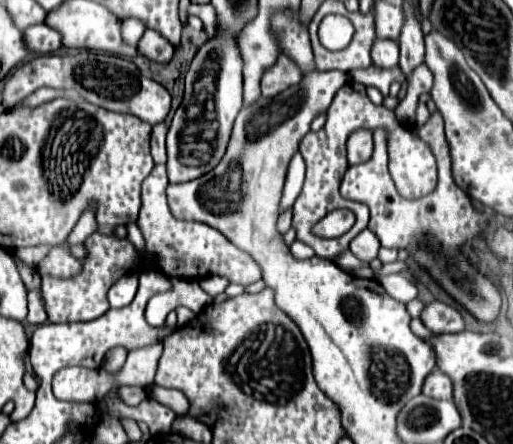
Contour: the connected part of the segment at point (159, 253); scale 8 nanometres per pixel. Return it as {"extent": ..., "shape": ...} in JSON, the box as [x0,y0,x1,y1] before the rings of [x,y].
{"extent":[42,165,262,323],"shape":[[[156,165],[148,179],[144,179],[142,183],[141,207],[136,223],[144,235],[144,251],[136,251],[136,247],[128,239],[94,233],[84,241],[86,259],[82,261],[82,271],[78,275],[68,279],[52,275],[42,277],[42,293],[46,299],[48,319],[52,323],[92,321],[104,315],[110,309],[108,289],[126,273],[142,273],[154,269],[164,273],[166,277],[192,277],[198,281],[210,275],[220,275],[240,285],[250,285],[262,279],[258,263],[250,259],[248,253],[232,245],[220,231],[198,221],[176,219],[166,203],[166,185],[166,165]]]}

